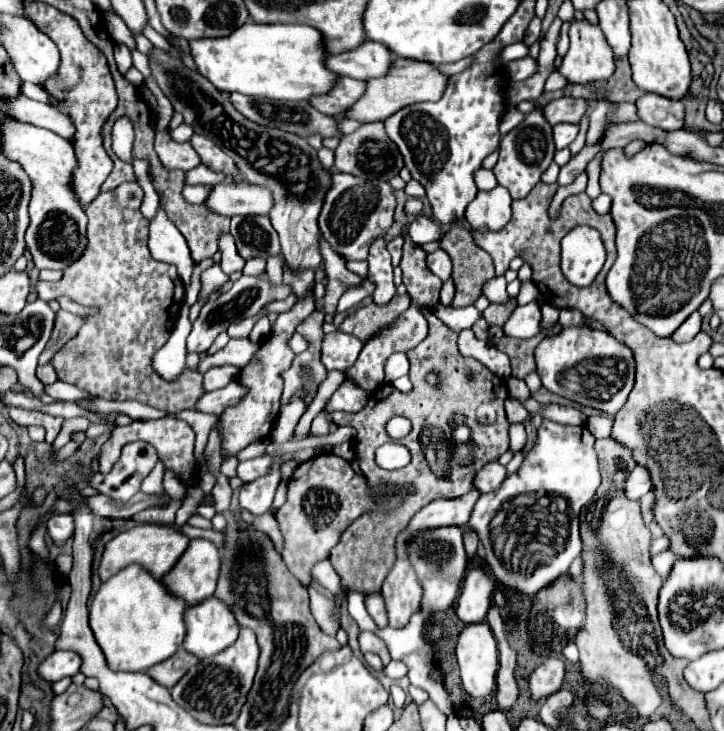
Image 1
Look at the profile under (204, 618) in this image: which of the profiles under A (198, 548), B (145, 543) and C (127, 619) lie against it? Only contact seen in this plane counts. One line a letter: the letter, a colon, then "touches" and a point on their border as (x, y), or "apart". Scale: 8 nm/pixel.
A: touches (200, 601)
B: apart
C: touches (185, 626)

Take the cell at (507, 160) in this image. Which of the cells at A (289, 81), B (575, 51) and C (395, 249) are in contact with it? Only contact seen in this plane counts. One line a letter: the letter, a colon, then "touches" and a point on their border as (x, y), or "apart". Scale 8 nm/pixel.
A: apart
B: apart
C: apart

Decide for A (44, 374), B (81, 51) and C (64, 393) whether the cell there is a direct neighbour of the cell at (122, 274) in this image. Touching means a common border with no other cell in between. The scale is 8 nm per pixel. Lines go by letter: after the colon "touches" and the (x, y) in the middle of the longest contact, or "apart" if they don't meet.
A: touches (54, 370)
B: touches (92, 199)
C: touches (77, 387)

